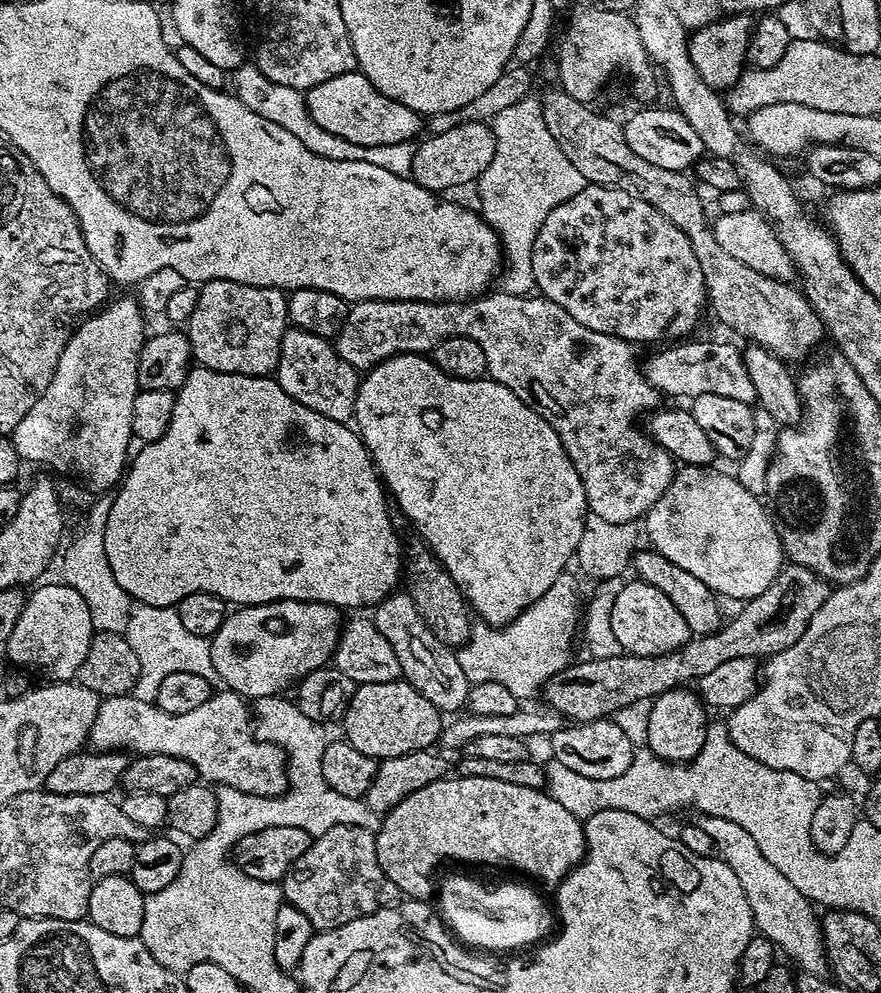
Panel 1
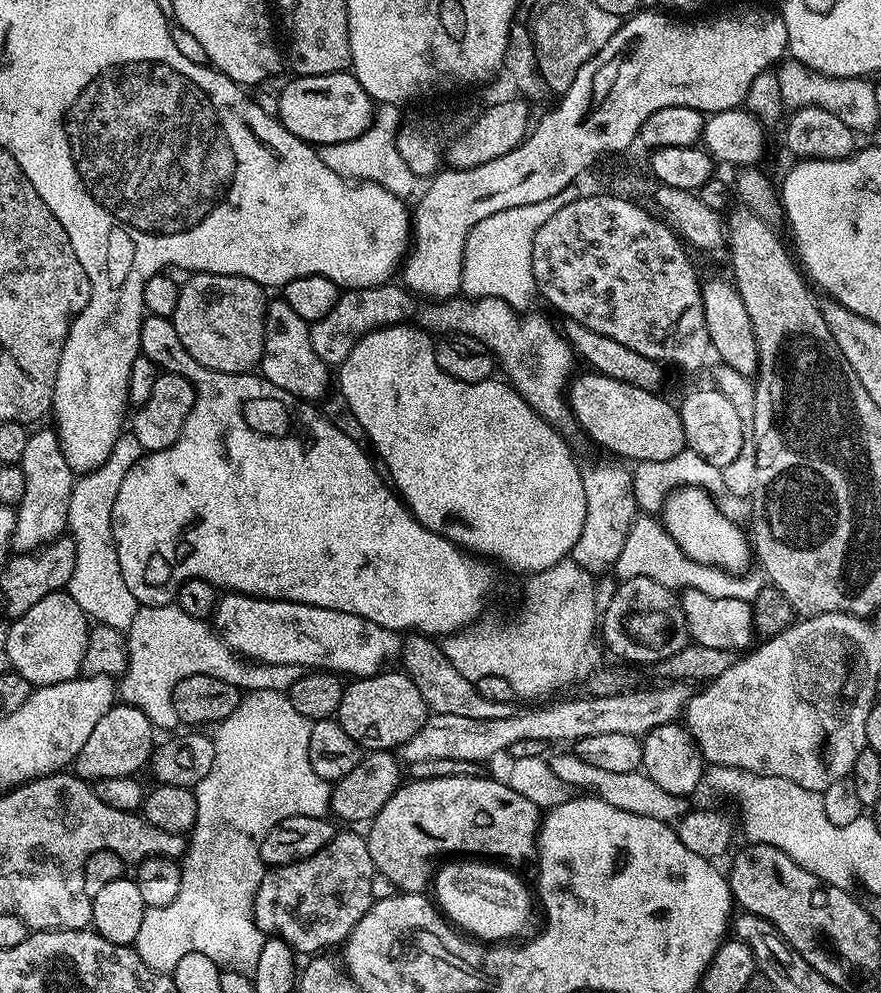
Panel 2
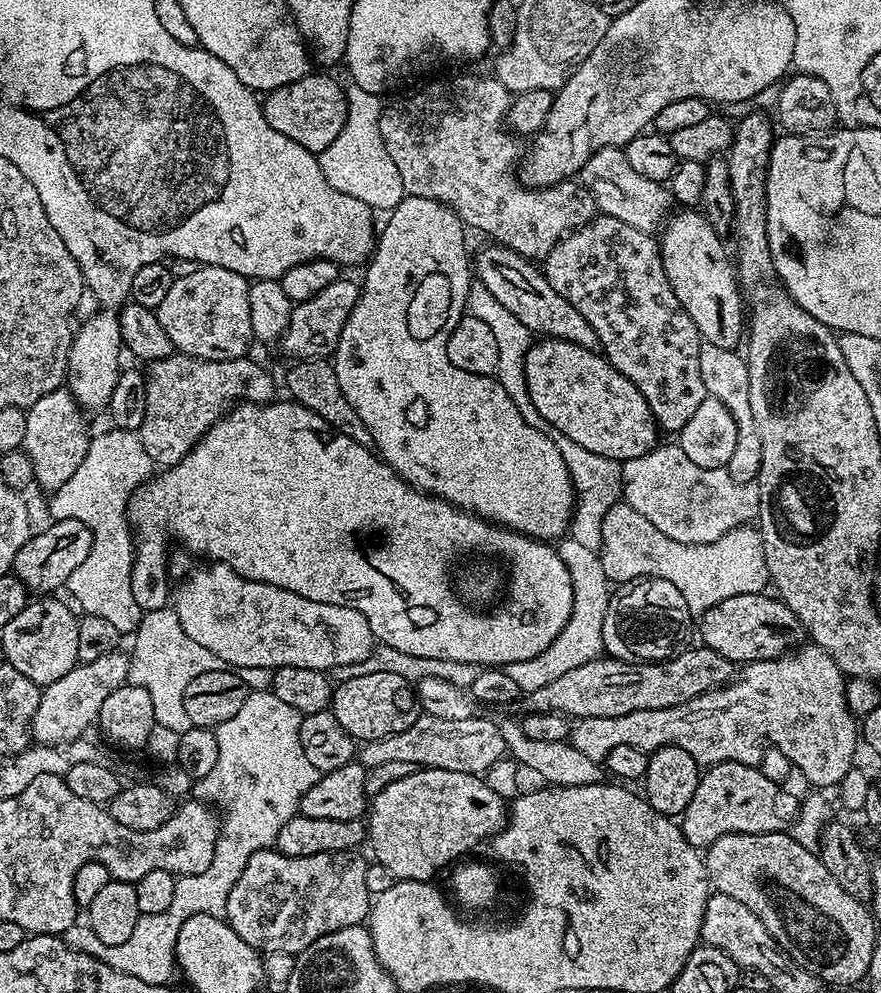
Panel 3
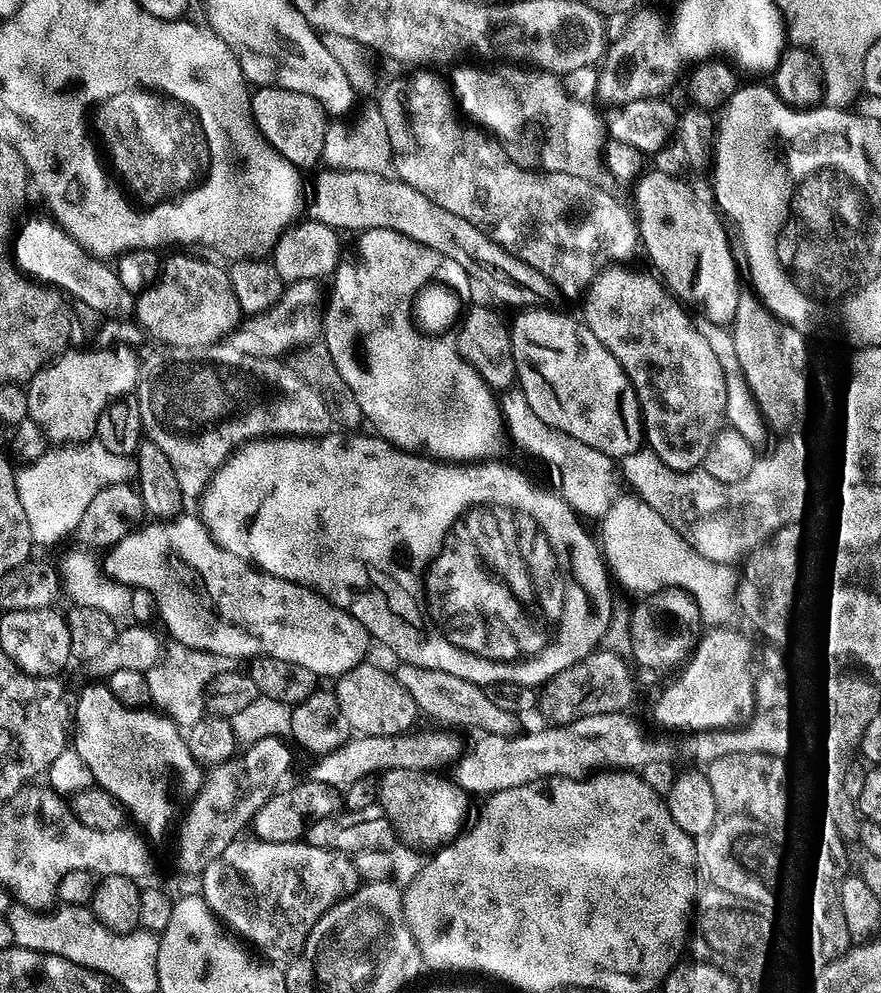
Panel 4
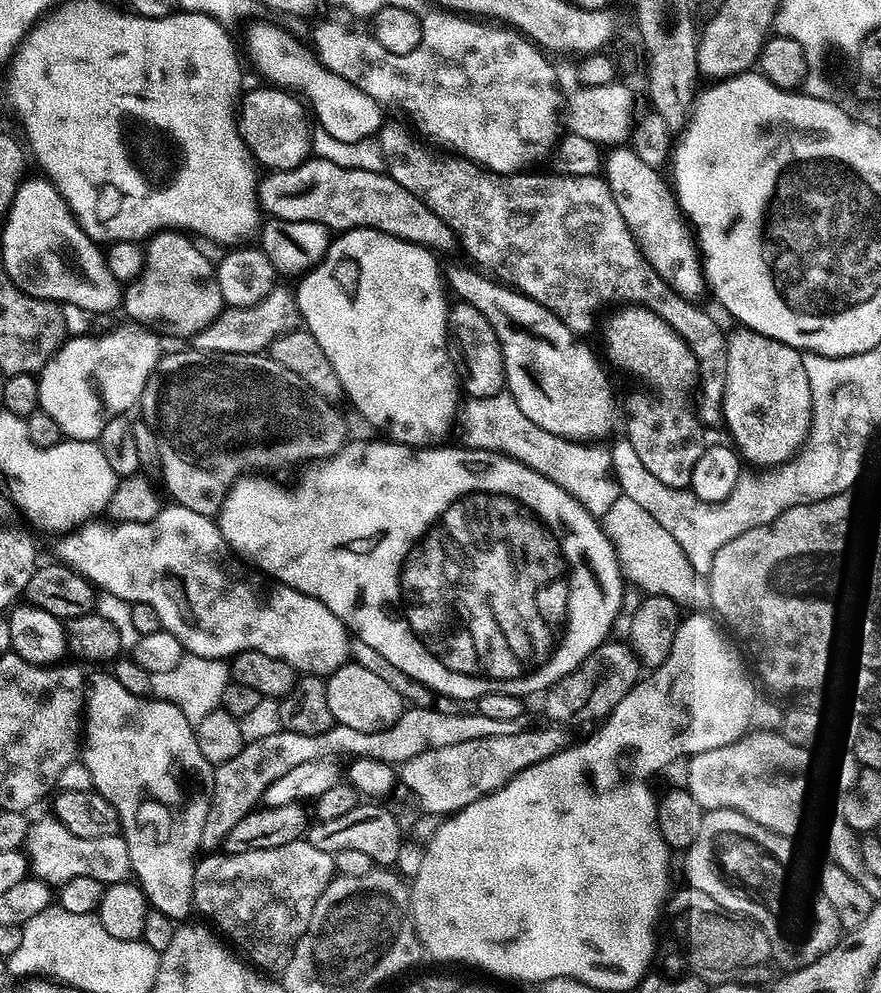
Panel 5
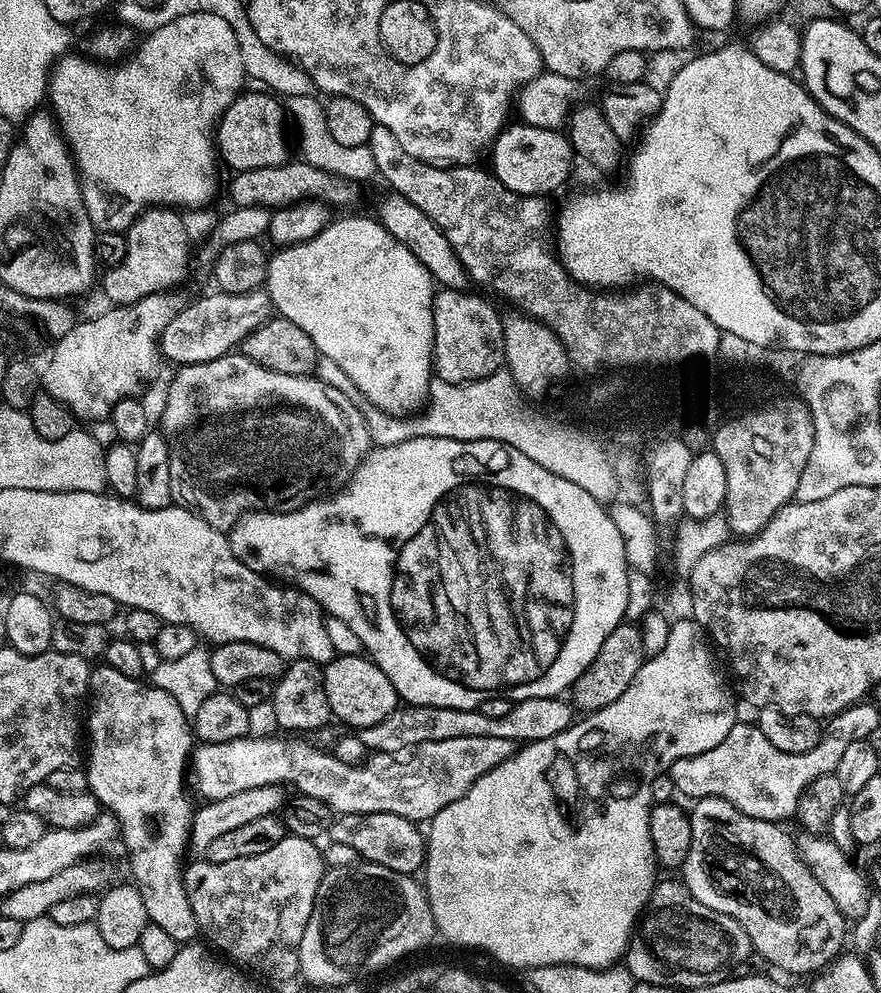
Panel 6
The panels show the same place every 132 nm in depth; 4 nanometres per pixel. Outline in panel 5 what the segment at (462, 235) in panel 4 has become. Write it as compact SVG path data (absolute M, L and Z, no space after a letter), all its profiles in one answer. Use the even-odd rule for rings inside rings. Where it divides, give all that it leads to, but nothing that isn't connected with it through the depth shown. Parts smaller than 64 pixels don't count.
M309 158L303 164L299 164L297 168L290 170L282 170L281 172L272 170L267 174L259 177L256 185L256 203L265 217L274 220L285 220L286 222L318 222L324 224L329 230L335 230L337 233L348 232L352 228L373 228L379 232L385 232L391 236L397 236L403 240L408 240L412 244L423 244L427 249L448 248L454 244L454 237L452 231L446 226L444 222L436 214L434 214L423 200L419 200L414 194L410 194L410 190L406 190L406 186L398 186L398 182L394 182L394 178L388 175L387 171L375 172L374 170L354 170L346 166L338 166L338 162L330 162L329 160L321 160L319 158Z

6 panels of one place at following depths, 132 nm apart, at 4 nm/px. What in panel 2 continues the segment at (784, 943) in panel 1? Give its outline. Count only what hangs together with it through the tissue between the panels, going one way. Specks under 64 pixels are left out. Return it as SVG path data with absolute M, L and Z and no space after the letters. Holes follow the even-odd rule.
M575 751L560 752L556 757L551 757L552 773L562 778L569 789L583 790L585 793L599 796L601 800L610 802L618 810L626 810L630 814L642 814L646 818L654 818L663 824L672 824L688 815L689 801L683 796L668 794L643 770L627 772L626 774L613 774L610 770L601 770L598 766L590 766L590 762L582 762Z

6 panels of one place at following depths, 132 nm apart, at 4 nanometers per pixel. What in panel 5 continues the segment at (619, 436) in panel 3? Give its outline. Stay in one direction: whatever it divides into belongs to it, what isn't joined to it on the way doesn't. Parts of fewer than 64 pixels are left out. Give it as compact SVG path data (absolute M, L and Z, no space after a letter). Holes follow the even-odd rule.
M445 263L442 275L453 297L456 295L463 303L474 306L474 310L481 312L482 318L494 326L494 334L498 334L504 355L504 383L514 402L518 402L518 410L522 410L522 414L526 414L534 426L542 426L542 430L550 430L550 434L558 434L568 440L596 442L604 438L600 436L606 435L612 428L612 388L607 378L596 369L596 360L584 345L585 341L533 297L501 284L475 267L467 267Z

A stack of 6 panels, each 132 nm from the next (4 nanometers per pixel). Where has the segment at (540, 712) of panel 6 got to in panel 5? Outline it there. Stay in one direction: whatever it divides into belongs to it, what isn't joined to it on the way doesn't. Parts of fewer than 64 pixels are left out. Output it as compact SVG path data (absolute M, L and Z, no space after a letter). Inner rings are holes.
M405 707L404 713L398 718L398 722L394 722L394 726L377 732L353 730L350 726L333 723L332 728L322 734L294 734L281 730L266 734L266 738L247 741L242 751L230 758L230 762L215 765L210 803L202 830L203 847L208 850L219 849L226 834L234 830L234 826L238 826L238 822L242 822L242 818L246 818L246 814L257 807L270 782L278 782L282 774L294 770L294 766L302 766L302 762L331 760L341 758L340 756L365 756L371 760L399 766L428 748L458 746L458 742L498 738L498 734L522 734L530 727L530 721L524 716L508 717L508 714L497 714L494 718L488 718L477 710L439 712L432 707Z

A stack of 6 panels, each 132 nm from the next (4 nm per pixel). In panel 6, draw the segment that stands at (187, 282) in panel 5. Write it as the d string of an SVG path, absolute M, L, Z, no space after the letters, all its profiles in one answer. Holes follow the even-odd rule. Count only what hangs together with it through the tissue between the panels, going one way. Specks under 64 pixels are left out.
M148 206L128 227L125 256L111 265L104 276L104 296L109 305L133 304L150 294L172 290L179 285L176 283L188 272L190 247L180 215L172 206Z

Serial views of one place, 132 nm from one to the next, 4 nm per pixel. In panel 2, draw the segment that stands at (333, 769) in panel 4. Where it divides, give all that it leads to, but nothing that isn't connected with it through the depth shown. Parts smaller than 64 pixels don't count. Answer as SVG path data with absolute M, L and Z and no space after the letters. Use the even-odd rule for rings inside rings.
M668 682L662 688L642 688L638 692L625 690L614 696L594 696L583 694L578 700L562 700L546 708L532 708L526 712L518 710L510 718L458 718L454 714L432 714L428 721L398 749L398 756L405 765L422 762L423 759L452 758L467 762L481 763L492 760L499 752L503 753L510 746L527 740L541 740L544 745L560 744L563 740L575 742L582 738L594 738L594 734L626 734L643 738L655 727L677 723L685 715L688 704L692 701L694 688L688 682Z

